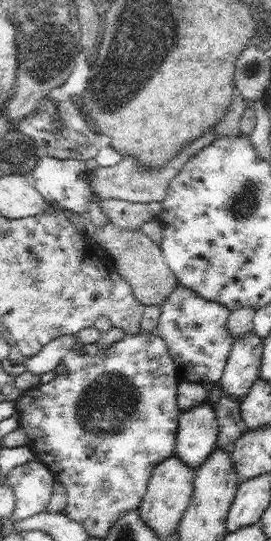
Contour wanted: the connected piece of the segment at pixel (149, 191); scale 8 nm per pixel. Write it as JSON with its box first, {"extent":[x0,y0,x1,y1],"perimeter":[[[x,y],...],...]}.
{"extent":[88,128,217,203],"perimeter":[[[215,128],[203,133],[199,138],[187,143],[179,154],[175,155],[171,161],[161,167],[153,167],[147,169],[141,163],[137,165],[137,159],[131,155],[125,155],[118,158],[118,164],[111,167],[97,167],[91,172],[88,178],[89,187],[92,194],[99,199],[103,200],[123,200],[131,203],[149,203],[149,202],[162,202],[166,196],[167,188],[170,186],[171,180],[178,174],[178,172],[187,164],[187,161],[195,156],[199,150],[209,146],[217,138],[217,131]]]}

